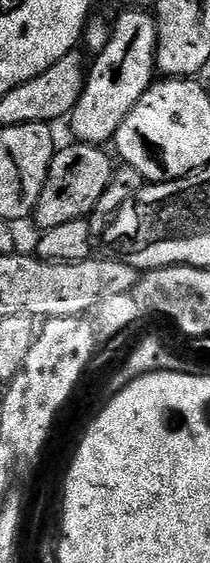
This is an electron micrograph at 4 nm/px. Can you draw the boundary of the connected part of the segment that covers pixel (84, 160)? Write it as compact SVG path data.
M61 145L52 157L48 179L42 188L42 196L38 200L34 215L34 222L40 225L41 231L70 224L70 220L87 219L94 204L98 204L102 192L106 192L106 184L110 184L112 179L114 158L111 153L107 154L104 146L75 145Z

